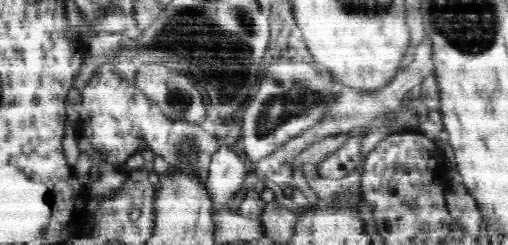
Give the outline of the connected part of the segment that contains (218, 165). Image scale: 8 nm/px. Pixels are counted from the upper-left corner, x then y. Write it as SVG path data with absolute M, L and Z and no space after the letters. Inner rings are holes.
M223 151L212 155L208 177L204 182L214 202L226 204L233 198L248 173L244 164L237 153Z

